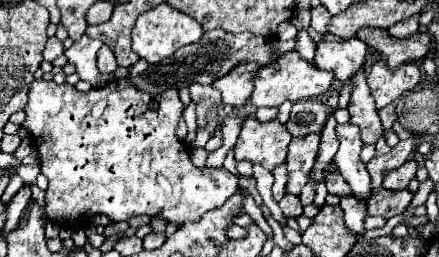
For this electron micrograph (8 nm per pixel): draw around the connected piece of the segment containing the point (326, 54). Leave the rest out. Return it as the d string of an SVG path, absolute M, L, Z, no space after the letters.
M357 37L349 41L321 41L317 43L315 65L319 69L329 69L339 81L349 81L363 65L367 45Z

